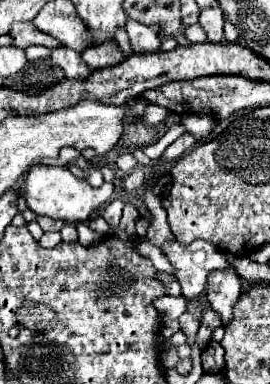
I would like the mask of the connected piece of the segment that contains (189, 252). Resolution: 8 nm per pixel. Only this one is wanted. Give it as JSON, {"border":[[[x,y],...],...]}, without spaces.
{"border":[[[177,240],[163,244],[163,254],[175,268],[173,276],[181,284],[183,296],[187,300],[197,298],[205,284],[207,274],[215,268],[227,268],[225,254],[205,240],[195,240],[189,246],[181,246]]]}

